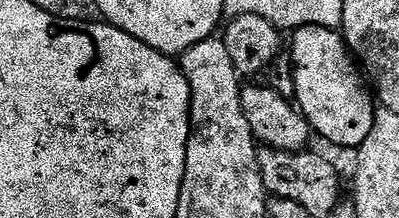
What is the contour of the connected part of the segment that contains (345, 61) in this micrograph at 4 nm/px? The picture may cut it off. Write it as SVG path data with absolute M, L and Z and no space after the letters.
M301 26L292 38L289 53L295 69L294 105L318 137L320 134L335 146L362 146L373 132L377 102L342 33L324 26Z

